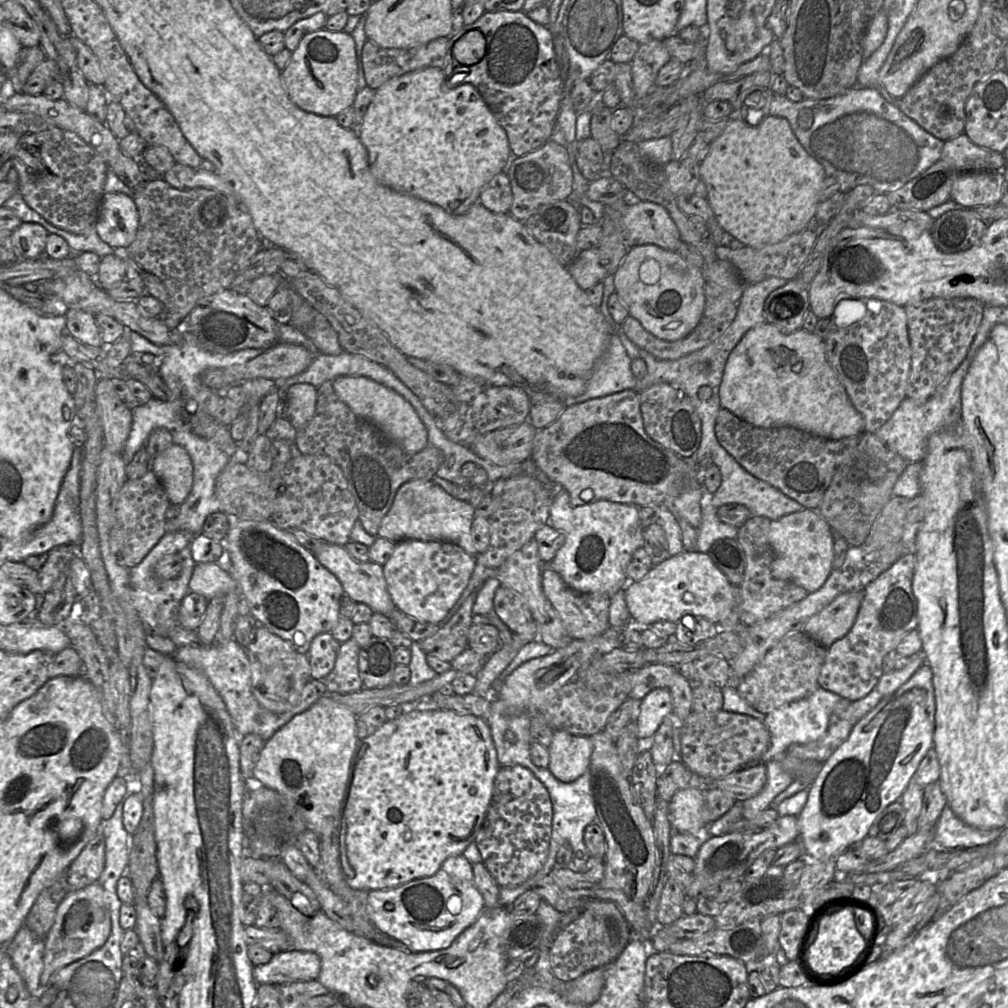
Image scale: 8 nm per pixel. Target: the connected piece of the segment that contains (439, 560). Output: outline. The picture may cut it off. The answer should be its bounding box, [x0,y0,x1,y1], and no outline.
[383,540,476,623]

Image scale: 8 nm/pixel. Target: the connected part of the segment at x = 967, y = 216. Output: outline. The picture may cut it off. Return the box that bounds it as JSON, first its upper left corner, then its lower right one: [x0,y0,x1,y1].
[931,208,987,254]

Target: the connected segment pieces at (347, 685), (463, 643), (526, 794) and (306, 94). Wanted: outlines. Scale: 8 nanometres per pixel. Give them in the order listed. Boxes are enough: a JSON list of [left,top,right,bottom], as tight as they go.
[[323,639,363,694],[420,591,477,663],[474,765,552,888],[281,28,358,117]]

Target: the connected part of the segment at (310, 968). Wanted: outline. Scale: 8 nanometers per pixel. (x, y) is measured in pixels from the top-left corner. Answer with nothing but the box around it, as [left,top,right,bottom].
[253,950,321,985]

